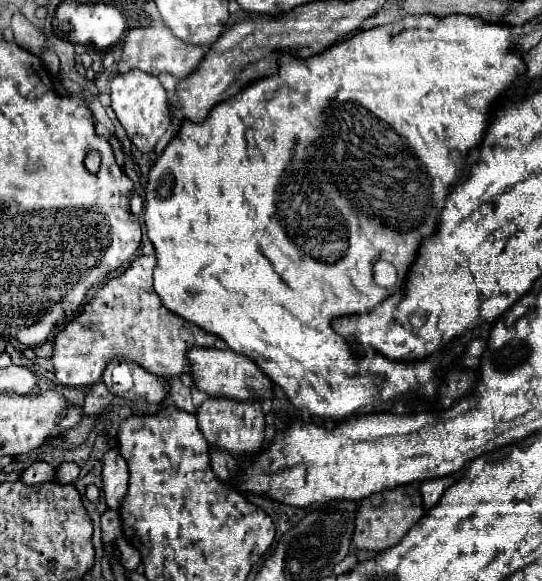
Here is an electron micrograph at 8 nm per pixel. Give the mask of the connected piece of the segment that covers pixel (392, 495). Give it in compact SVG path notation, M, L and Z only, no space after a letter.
M413 484L371 494L371 496L367 496L367 498L363 498L363 500L359 502L359 506L357 506L355 532L353 532L351 544L353 544L357 550L383 552L385 548L395 546L423 514L425 514L425 510L423 510L423 504L421 504L419 488L413 486Z

